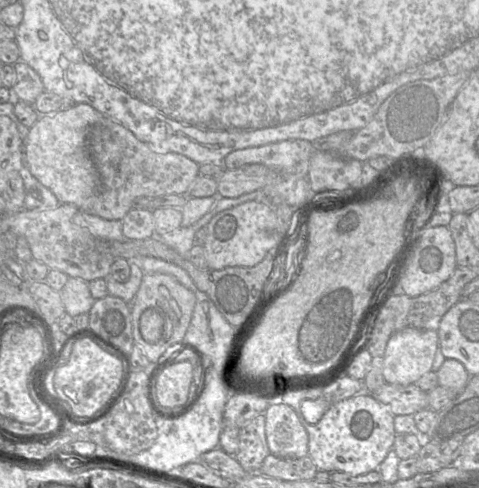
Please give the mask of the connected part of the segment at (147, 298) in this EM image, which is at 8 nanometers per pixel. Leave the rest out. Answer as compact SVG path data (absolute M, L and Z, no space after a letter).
M144 274L139 290L130 304L131 321L134 342L151 362L154 363L169 345L184 341L196 302L195 294L174 276Z

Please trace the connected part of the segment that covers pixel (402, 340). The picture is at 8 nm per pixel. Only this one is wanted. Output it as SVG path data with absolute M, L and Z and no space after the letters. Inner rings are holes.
M404 328L394 333L386 346L383 376L388 384L415 384L432 371L439 337L435 330Z

